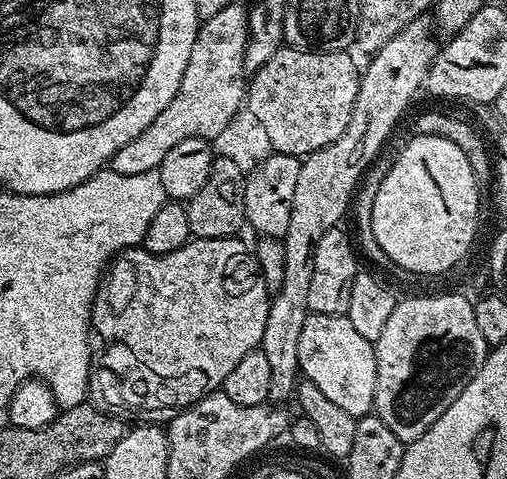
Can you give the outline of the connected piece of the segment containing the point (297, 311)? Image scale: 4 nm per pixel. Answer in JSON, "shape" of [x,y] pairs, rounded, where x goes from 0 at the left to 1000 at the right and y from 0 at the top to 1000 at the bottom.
{"shape":[[[840,33],[824,35],[807,56],[799,56],[751,106],[730,113],[732,127],[714,146],[708,163],[708,188],[704,190],[704,215],[696,223],[696,240],[688,240],[688,265],[657,299],[633,307],[625,315],[607,319],[596,330],[594,357],[586,365],[586,399],[578,399],[578,432],[570,441],[570,482],[556,495],[562,516],[562,582],[554,587],[554,599],[540,605],[535,620],[531,658],[523,666],[523,691],[515,699],[511,727],[523,741],[523,752],[531,758],[531,777],[538,785],[531,791],[531,831],[542,841],[566,841],[558,837],[576,835],[582,806],[594,793],[590,777],[590,752],[586,749],[586,714],[594,708],[594,683],[602,683],[602,666],[609,651],[609,591],[617,582],[617,524],[625,507],[633,507],[633,491],[641,482],[663,476],[677,451],[686,451],[696,428],[696,405],[710,388],[718,361],[732,347],[746,317],[751,315],[775,280],[781,276],[779,259],[787,253],[787,242],[811,219],[811,209],[824,198],[826,186],[836,184],[842,167],[842,150],[850,146],[850,134],[858,127],[858,117],[866,113],[868,92],[858,90],[850,79],[852,54],[842,54]]]}

